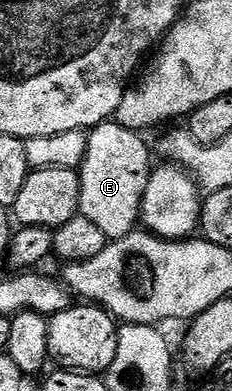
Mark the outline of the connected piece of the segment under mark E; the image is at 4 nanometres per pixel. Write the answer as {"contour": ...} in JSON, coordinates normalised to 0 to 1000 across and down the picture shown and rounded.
{"contour":[[[478,304],[453,309],[444,320],[422,320],[414,327],[384,332],[379,348],[371,353],[371,394],[353,409],[345,425],[345,440],[336,455],[345,458],[345,529],[336,532],[345,552],[362,560],[384,560],[397,570],[414,570],[414,581],[431,581],[431,591],[448,591],[461,619],[513,616],[534,611],[539,604],[573,593],[586,578],[599,573],[603,558],[612,552],[612,512],[621,509],[621,488],[638,478],[638,458],[647,455],[655,440],[655,419],[647,422],[647,391],[655,402],[655,381],[629,373],[629,361],[608,338],[556,330],[530,320],[513,320],[504,307]]]}

